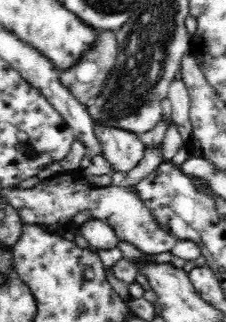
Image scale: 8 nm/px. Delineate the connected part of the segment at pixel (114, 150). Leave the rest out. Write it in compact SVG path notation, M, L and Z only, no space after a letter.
M94 123L94 134L98 138L102 158L111 164L115 172L129 172L143 160L146 147L139 137L116 126Z

